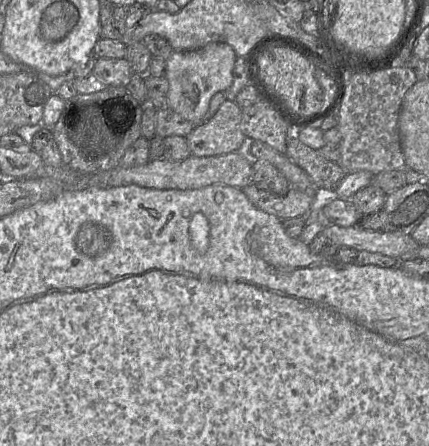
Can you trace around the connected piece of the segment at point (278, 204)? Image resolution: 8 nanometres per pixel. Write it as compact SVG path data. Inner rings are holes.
M252 183L241 190L255 207L280 220L305 216L313 208L314 197L299 190L290 189L285 195L276 195Z

